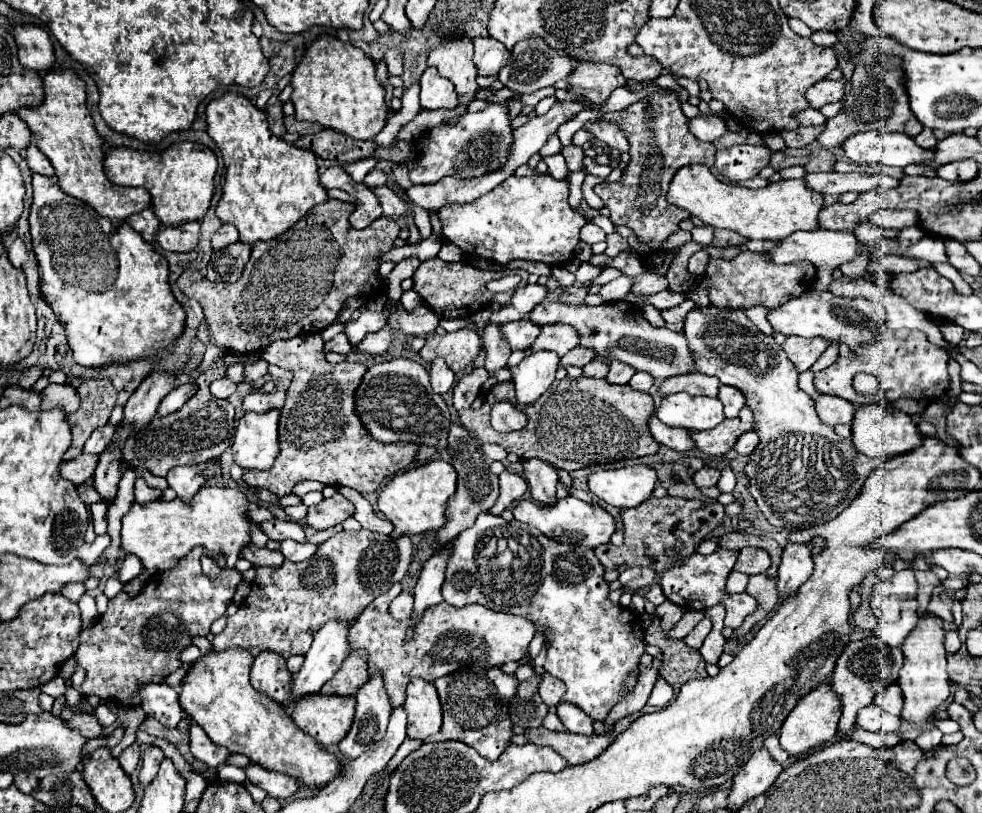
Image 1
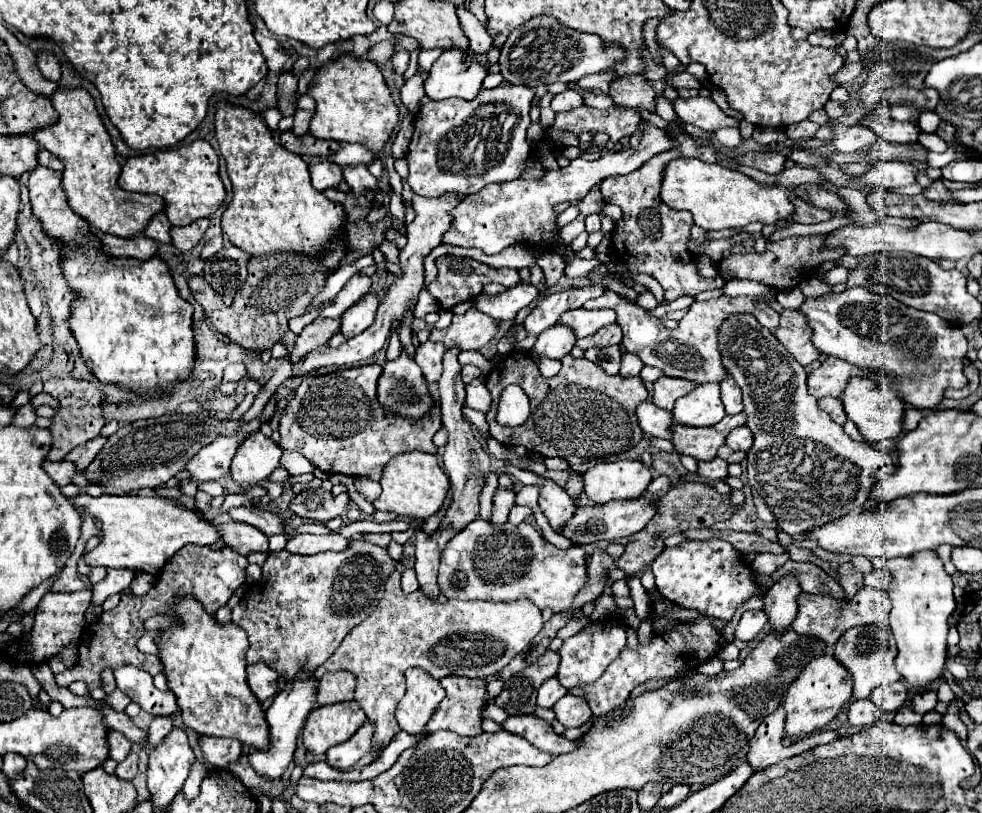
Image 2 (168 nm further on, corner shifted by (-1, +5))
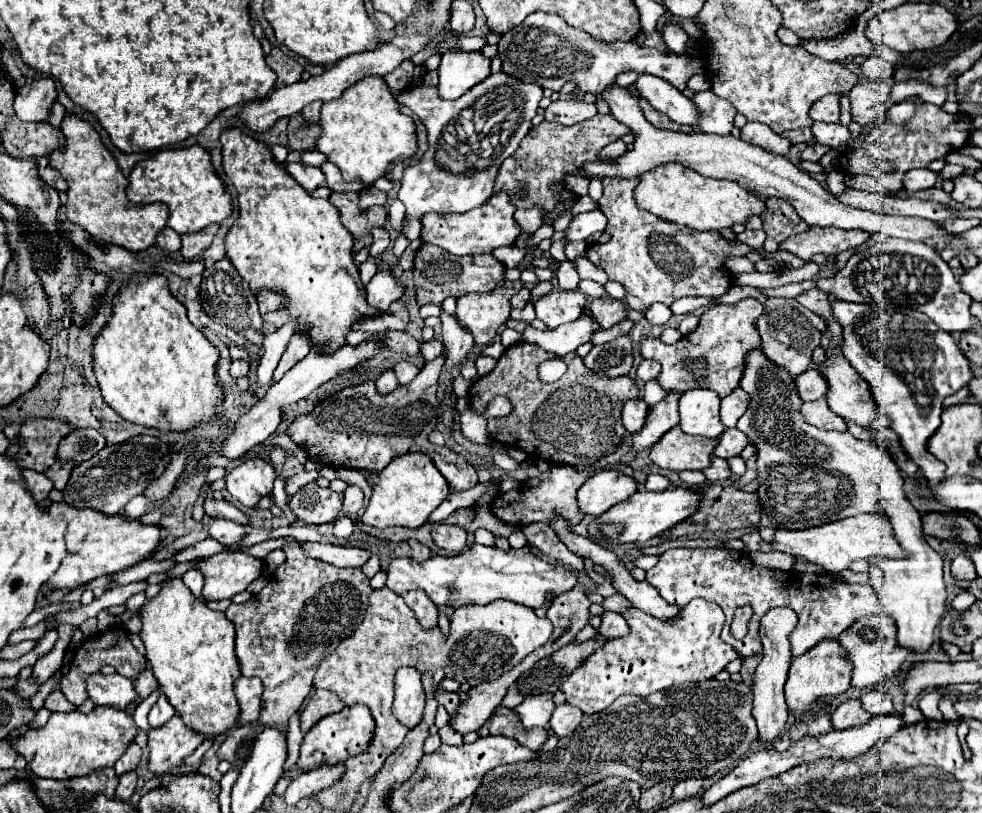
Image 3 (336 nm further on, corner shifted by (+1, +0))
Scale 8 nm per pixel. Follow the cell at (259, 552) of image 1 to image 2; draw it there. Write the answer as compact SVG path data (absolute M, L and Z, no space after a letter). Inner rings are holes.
M221 523L217 525L219 535L223 537L223 541L227 543L227 547L235 549L237 553L249 555L253 551L267 551L267 535L263 535L259 529L247 525L247 523Z

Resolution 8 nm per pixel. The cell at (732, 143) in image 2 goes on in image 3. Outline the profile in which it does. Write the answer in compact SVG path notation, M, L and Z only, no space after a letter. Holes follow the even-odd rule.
M711 90L697 92L693 96L693 102L701 110L699 118L699 128L707 134L717 134L717 136L729 136L733 128L733 118L735 118L735 108L715 96Z

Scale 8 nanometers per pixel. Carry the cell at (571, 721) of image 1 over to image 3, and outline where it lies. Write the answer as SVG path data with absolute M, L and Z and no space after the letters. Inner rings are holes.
M565 702L565 704L559 704L559 706L555 708L549 726L551 726L551 730L561 738L561 736L571 734L571 732L579 726L581 718L583 718L583 712L581 712L577 706Z

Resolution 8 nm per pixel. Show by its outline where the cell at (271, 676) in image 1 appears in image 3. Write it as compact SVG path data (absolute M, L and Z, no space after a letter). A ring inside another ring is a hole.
M245 676L237 678L235 696L241 704L239 724L249 724L249 722L259 718L261 694L263 694L263 684L261 684L259 678L245 678Z

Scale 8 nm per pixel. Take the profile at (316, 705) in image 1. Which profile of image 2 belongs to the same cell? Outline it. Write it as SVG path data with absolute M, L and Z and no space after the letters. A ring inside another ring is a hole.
M355 701L317 707L309 713L301 739L311 755L323 755L329 747L349 741L367 723L367 715Z

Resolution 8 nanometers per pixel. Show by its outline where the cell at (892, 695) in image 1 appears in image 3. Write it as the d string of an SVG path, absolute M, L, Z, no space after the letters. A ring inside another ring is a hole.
M881 690L865 692L861 696L861 702L863 702L863 708L867 712L871 712L873 716L883 716L883 714L891 714L893 712L891 696L887 692L881 692Z

